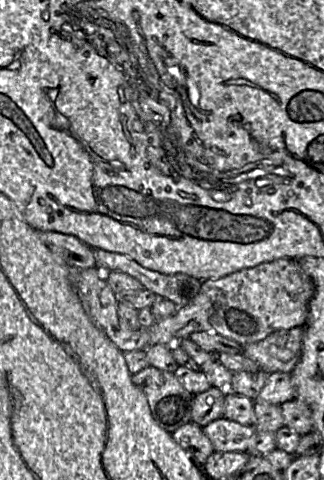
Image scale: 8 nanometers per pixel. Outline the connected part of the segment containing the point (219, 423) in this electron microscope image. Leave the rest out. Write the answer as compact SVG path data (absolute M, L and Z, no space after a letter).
M219 418L203 427L215 451L248 452L251 439L257 432L253 425L242 425L236 421Z

